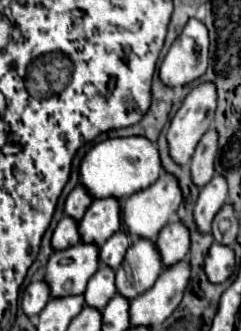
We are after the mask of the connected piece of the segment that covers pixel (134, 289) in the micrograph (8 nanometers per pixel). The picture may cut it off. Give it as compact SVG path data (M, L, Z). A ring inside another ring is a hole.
M134 238L132 246L126 250L124 262L116 270L116 288L124 298L134 300L154 286L160 272L160 254L154 242Z

